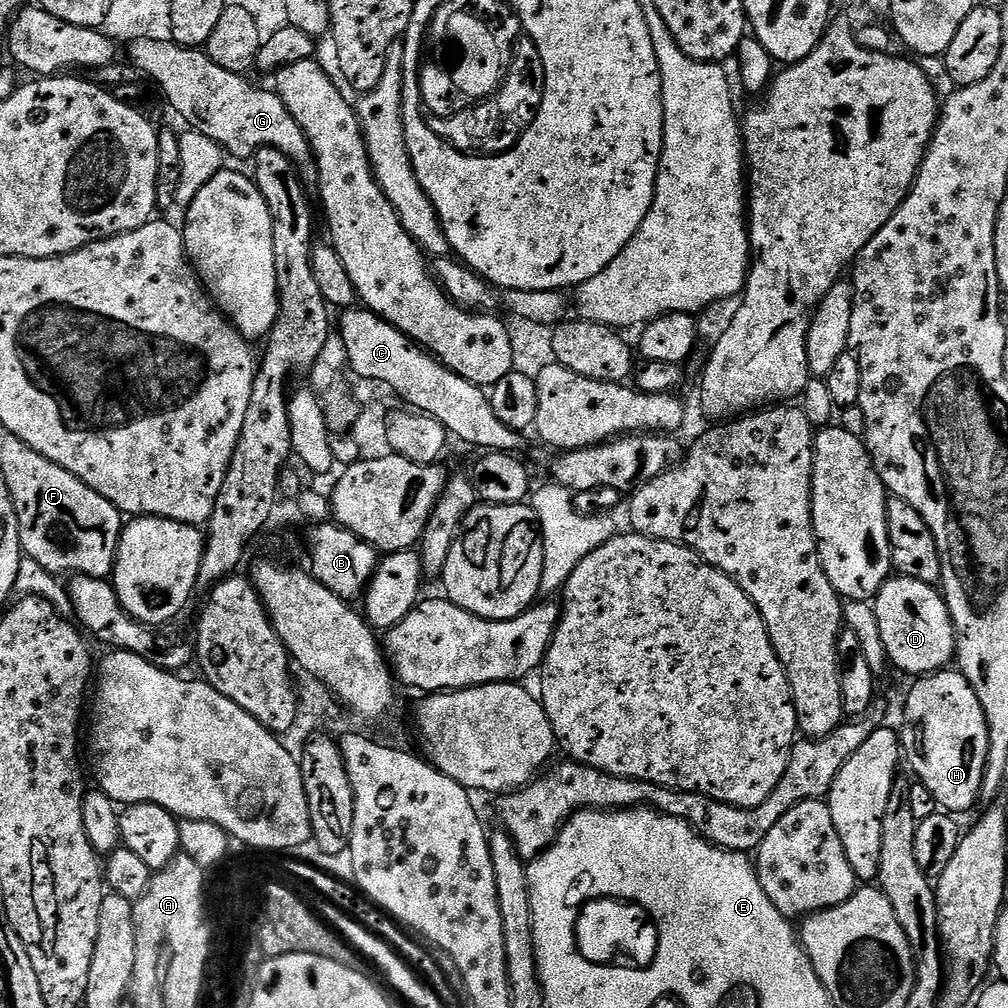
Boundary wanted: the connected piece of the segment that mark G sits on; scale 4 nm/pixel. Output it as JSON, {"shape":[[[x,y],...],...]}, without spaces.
{"shape":[[[149,38],[135,40],[127,45],[128,56],[132,64],[148,80],[153,80],[160,87],[162,95],[168,99],[168,104],[188,123],[187,127],[193,132],[206,134],[216,144],[224,149],[229,157],[236,160],[251,161],[260,148],[278,150],[287,160],[296,165],[300,173],[300,183],[305,189],[312,190],[319,185],[320,172],[312,155],[312,147],[298,122],[294,122],[294,114],[282,102],[275,91],[267,92],[264,88],[255,88],[241,73],[222,70],[218,62],[214,62],[207,51],[194,48],[184,48],[181,44],[168,41],[150,41]]]}

